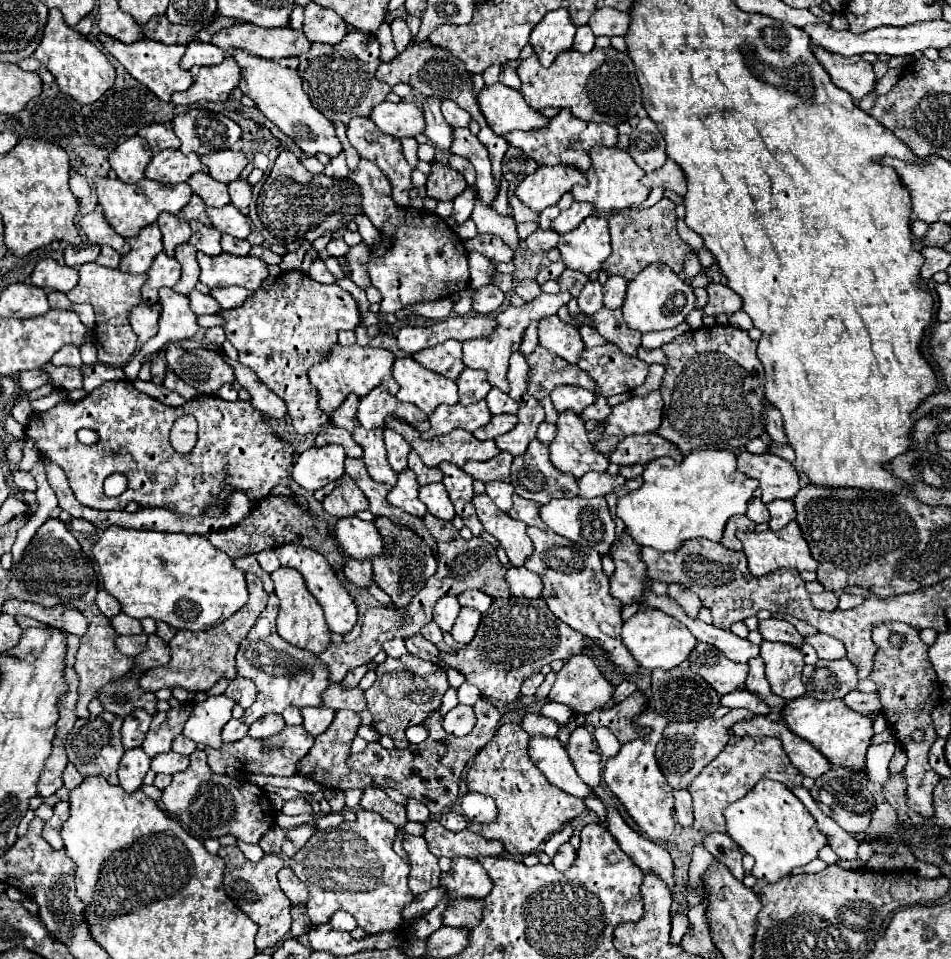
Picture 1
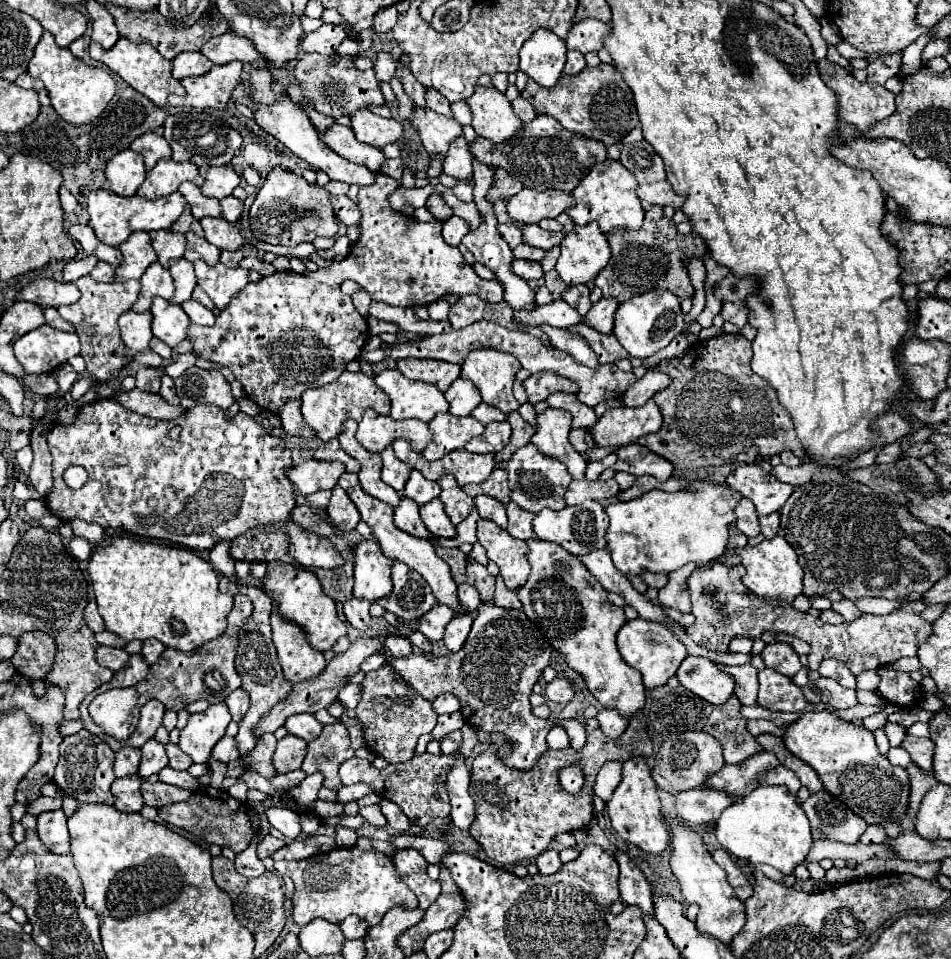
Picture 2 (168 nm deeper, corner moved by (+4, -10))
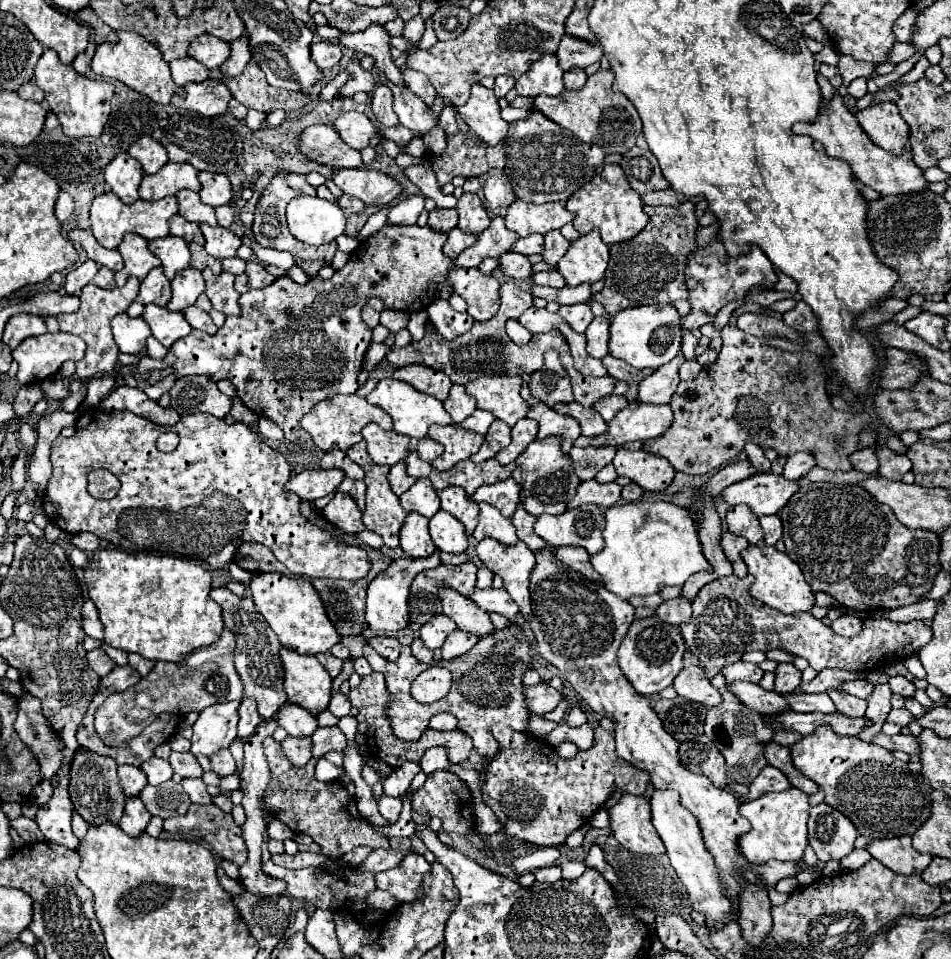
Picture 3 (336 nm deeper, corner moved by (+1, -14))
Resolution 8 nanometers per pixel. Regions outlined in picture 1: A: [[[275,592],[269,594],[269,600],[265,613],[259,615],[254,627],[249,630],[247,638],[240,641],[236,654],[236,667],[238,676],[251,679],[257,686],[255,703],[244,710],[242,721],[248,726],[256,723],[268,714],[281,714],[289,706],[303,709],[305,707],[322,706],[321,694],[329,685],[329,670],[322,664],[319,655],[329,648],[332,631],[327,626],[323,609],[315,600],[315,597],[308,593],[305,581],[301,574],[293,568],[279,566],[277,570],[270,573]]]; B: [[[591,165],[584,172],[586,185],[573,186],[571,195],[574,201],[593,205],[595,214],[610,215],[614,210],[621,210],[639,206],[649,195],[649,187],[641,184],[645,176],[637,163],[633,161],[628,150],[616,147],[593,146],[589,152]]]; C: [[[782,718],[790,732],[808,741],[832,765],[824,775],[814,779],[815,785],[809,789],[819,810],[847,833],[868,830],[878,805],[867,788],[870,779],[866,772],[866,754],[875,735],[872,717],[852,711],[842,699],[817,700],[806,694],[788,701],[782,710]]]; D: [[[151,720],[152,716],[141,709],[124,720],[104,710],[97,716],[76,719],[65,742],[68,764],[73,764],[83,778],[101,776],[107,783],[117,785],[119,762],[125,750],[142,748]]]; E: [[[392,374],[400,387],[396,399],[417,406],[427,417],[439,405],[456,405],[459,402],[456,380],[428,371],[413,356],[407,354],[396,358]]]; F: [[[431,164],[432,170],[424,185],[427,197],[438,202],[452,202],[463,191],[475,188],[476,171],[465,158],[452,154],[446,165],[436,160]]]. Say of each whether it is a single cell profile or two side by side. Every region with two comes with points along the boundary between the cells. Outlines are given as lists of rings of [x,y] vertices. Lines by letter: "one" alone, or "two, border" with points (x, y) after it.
A: two, border (274, 593), (278, 599), (276, 631), (290, 644), (318, 656)
B: one
C: two, border (832, 767), (841, 766), (865, 772)
D: two, border (123, 720), (120, 726), (120, 740), (124, 750)
E: one
F: two, border (446, 165), (456, 170), (464, 178), (465, 184), (468, 187)

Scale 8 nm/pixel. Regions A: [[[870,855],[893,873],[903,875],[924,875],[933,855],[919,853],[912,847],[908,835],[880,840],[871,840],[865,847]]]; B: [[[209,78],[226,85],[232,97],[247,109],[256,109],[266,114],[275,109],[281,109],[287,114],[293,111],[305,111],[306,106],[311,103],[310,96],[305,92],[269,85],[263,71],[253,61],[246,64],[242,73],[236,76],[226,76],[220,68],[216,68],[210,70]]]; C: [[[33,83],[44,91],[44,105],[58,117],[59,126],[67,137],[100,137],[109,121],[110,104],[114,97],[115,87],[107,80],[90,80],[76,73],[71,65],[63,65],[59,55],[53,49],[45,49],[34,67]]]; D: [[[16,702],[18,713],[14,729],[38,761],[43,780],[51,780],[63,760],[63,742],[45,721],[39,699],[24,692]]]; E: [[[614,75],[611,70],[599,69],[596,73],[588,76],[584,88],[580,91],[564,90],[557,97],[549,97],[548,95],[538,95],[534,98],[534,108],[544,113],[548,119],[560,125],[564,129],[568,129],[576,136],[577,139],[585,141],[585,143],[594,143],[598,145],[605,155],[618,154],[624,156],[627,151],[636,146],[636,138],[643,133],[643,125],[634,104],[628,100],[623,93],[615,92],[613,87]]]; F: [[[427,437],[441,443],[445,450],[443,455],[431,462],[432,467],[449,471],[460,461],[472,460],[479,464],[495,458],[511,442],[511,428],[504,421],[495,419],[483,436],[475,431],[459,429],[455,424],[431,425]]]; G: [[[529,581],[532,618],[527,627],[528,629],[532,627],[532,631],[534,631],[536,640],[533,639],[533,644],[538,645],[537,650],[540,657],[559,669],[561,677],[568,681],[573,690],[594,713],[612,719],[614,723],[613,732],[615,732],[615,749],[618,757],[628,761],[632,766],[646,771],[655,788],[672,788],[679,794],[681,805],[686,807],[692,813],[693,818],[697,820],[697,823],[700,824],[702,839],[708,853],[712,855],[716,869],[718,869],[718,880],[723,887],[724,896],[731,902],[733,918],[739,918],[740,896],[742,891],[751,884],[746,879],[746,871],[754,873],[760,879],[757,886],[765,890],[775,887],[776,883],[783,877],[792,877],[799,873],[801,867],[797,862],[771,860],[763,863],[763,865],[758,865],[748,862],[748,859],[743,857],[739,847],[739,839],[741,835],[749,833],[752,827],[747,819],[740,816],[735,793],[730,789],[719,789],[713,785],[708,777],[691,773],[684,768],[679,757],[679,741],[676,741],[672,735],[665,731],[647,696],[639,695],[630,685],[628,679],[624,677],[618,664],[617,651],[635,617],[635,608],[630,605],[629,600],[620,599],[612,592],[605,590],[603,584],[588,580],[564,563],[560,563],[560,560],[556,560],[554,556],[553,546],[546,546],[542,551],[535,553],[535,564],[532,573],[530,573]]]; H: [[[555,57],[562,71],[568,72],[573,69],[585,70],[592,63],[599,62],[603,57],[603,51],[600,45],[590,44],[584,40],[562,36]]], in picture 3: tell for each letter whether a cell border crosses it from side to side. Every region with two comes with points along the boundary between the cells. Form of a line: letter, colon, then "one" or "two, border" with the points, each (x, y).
A: one
B: one
C: one
D: one
E: one
F: two, border (484, 436), (483, 441), (471, 456), (471, 459)
G: one
H: one

